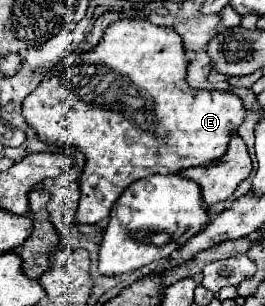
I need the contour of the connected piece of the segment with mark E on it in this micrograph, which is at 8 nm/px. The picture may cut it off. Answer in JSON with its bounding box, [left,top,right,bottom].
[23,20,245,224]

